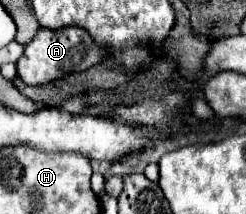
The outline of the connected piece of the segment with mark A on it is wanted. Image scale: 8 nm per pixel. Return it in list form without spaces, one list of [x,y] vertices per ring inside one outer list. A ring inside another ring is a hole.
[[[75,26],[61,28],[61,30],[39,28],[35,38],[25,46],[23,56],[17,60],[17,76],[29,86],[47,84],[47,82],[63,78],[71,72],[81,72],[81,70],[95,66],[97,62],[103,60],[101,54],[103,54],[103,50],[95,46],[91,36],[83,28],[75,28]]]

